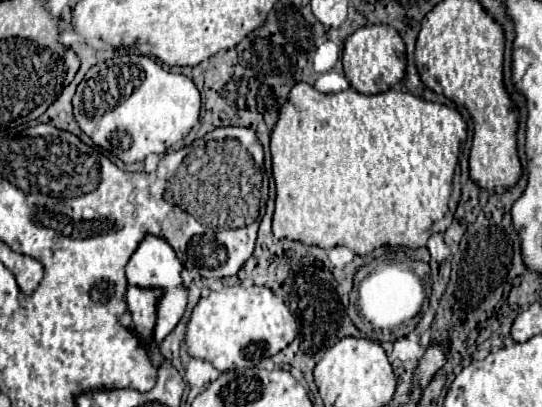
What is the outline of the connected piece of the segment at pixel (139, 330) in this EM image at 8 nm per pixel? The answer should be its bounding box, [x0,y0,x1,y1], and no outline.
[127,289,159,341]

